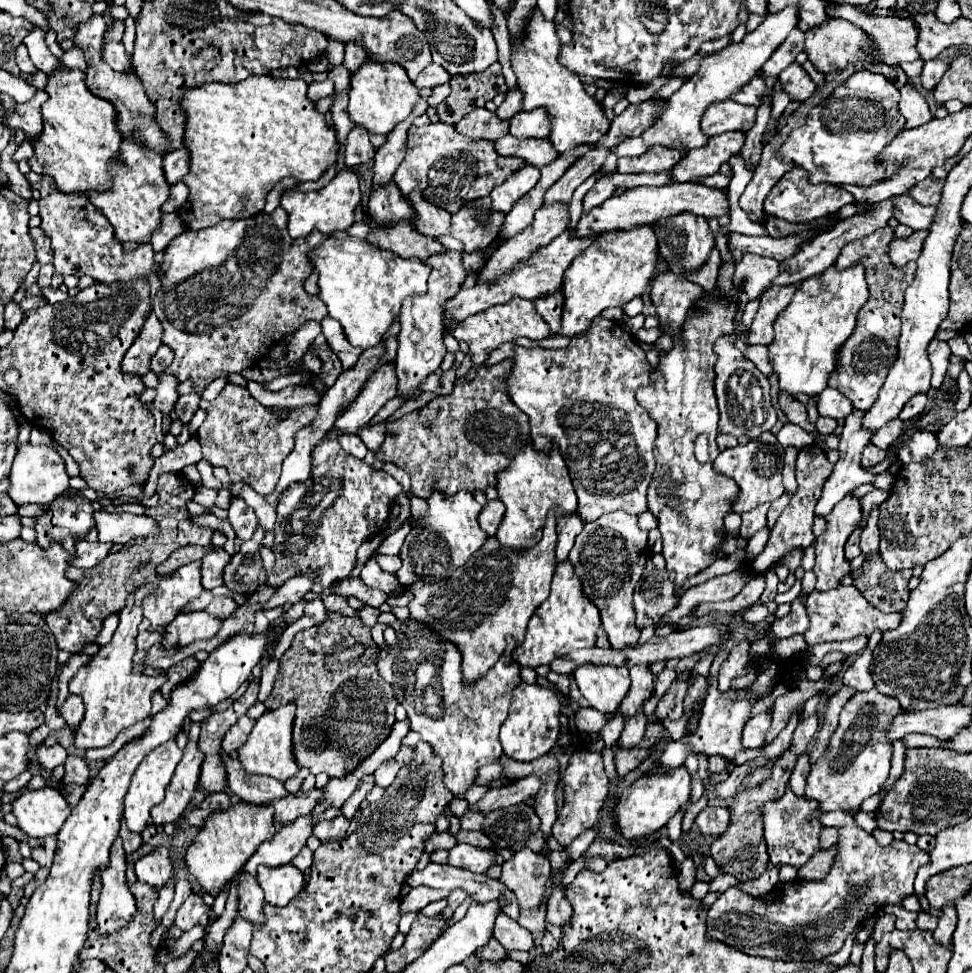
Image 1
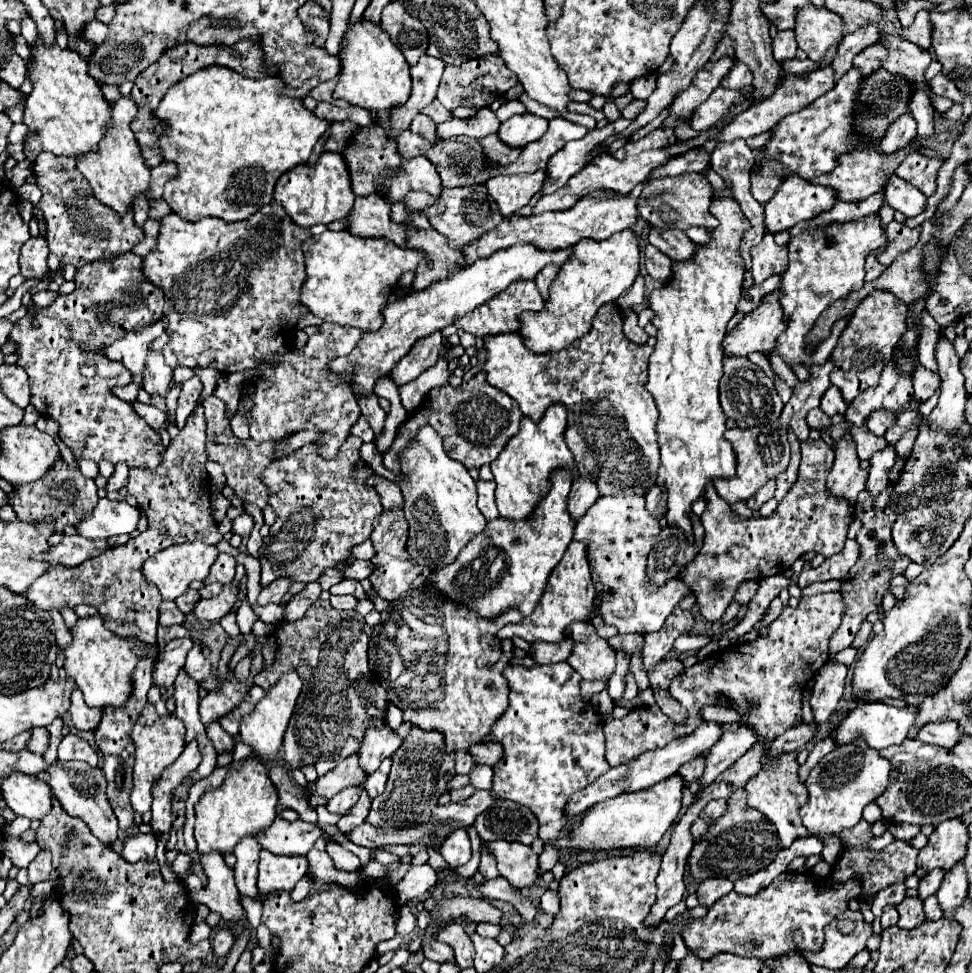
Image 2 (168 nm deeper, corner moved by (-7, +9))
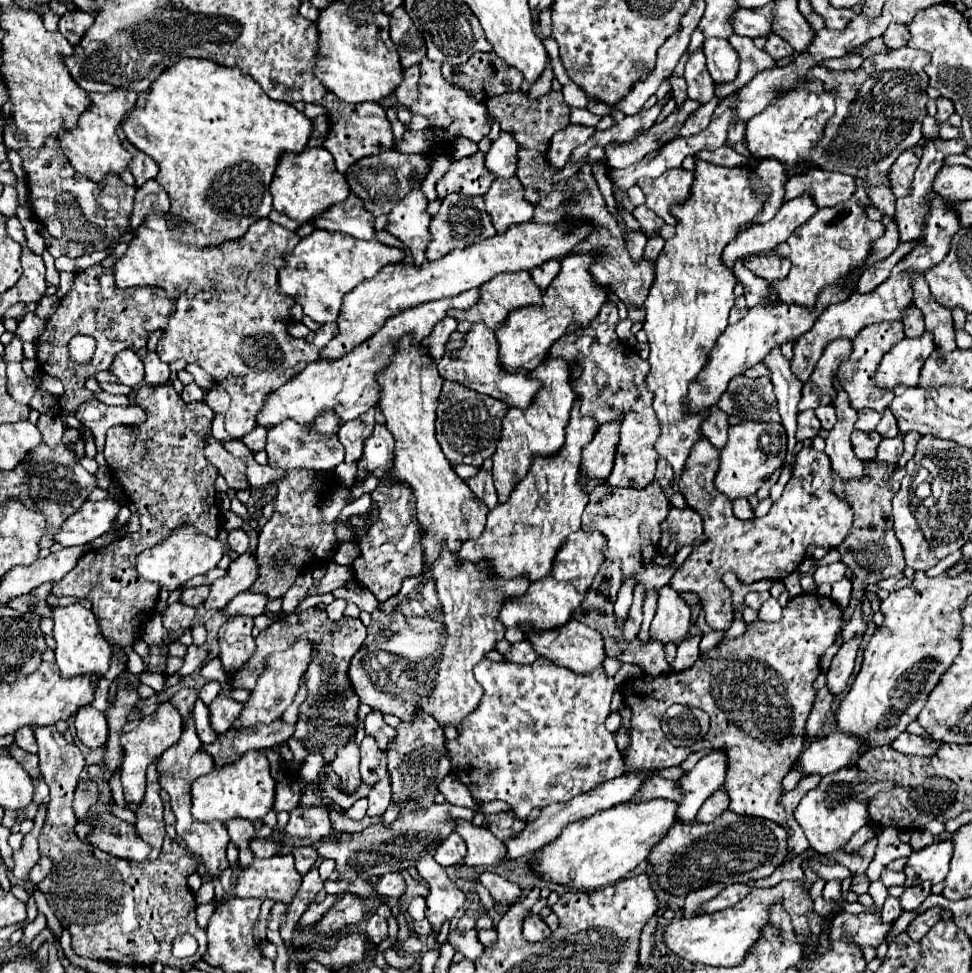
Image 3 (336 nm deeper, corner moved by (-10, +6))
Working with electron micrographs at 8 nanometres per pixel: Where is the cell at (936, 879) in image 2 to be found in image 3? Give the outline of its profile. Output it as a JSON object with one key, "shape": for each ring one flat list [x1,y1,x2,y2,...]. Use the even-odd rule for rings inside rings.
{"shape":[[921,883,915,887,907,887,903,897,901,897,901,907,903,911,915,911,931,893,931,883]]}

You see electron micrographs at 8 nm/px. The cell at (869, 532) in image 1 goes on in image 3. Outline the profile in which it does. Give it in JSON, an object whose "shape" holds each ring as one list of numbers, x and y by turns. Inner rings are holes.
{"shape":[[901,435,895,439,883,439,877,449,875,463,897,463,901,453,903,453,903,437]]}

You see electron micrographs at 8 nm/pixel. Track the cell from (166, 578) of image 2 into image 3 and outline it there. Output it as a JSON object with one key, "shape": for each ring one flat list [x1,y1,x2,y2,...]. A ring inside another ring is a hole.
{"shape":[[183,527,183,529,173,531,169,535,169,539,163,539,159,545,145,549,137,557,137,573,143,579,159,583,161,589,175,591,185,581,193,579,195,575,205,575,211,569,215,569,217,563,221,561,221,557,223,557,223,545,219,539,209,539,209,537,193,531,193,527]]}

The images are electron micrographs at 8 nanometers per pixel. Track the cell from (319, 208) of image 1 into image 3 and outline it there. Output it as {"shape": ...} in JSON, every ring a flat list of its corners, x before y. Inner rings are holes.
{"shape":[[323,147,283,155,277,165,269,191,273,195,273,209,301,225,311,223,317,215,329,211,329,207,345,201,351,193,349,183,335,169,335,161,333,161,331,153]]}

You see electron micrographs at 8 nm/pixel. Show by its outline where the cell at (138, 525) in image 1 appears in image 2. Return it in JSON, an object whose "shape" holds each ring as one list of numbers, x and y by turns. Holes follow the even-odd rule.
{"shape":[[108,498,98,500,96,508,76,524,76,534,86,538,110,538,118,534,130,534,136,530,140,510,126,502,114,502]]}

